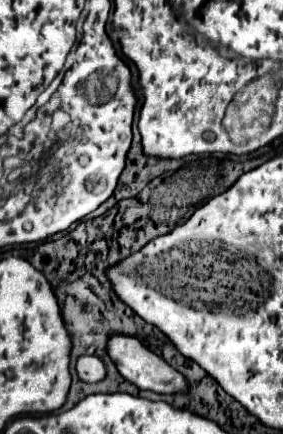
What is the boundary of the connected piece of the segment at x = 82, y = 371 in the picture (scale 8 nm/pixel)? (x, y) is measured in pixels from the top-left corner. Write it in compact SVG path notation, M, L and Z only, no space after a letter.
M79 356L75 370L83 382L99 382L105 378L105 364L97 356Z

